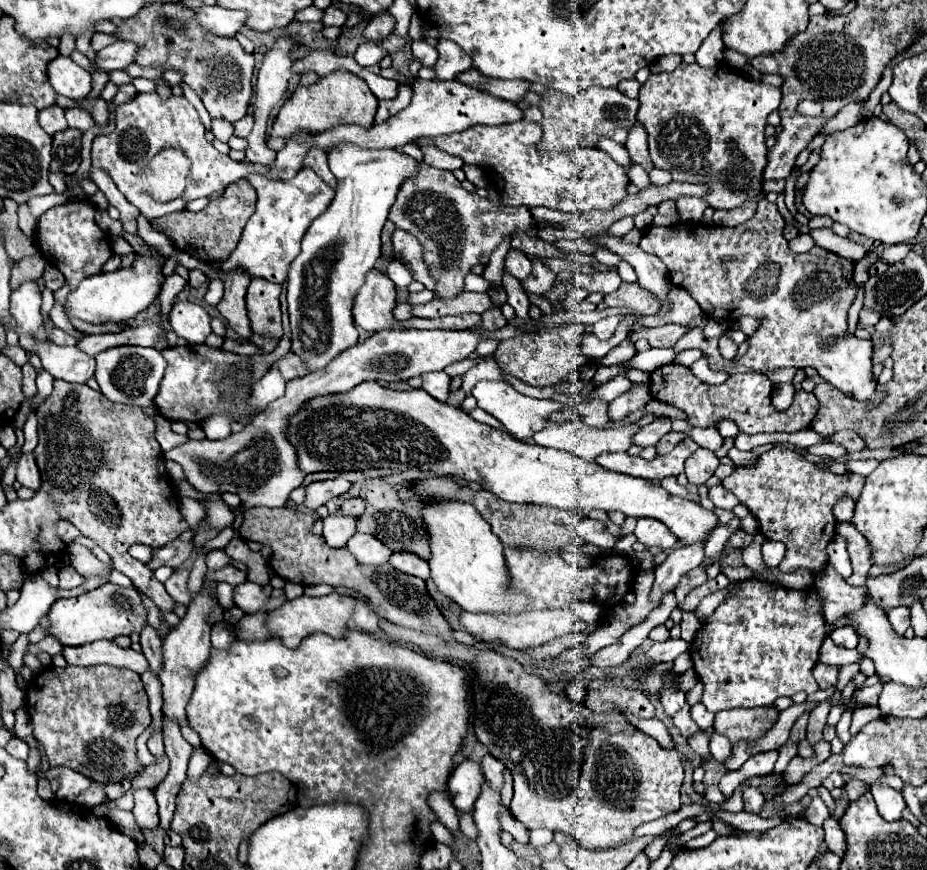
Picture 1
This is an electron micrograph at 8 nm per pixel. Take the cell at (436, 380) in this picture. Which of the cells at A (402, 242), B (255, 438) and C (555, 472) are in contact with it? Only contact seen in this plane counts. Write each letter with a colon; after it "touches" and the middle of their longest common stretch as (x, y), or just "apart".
A: apart
B: touches (431, 371)
C: touches (432, 395)

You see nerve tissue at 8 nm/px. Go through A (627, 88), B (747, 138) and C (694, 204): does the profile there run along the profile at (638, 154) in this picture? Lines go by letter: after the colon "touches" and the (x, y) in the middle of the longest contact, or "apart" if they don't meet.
A: apart
B: touches (646, 141)
C: apart

